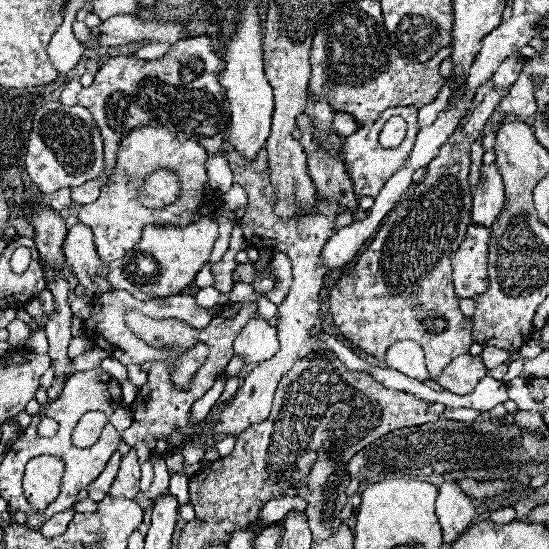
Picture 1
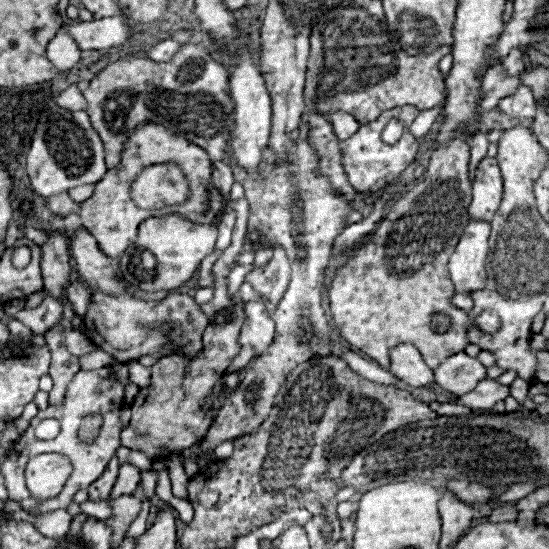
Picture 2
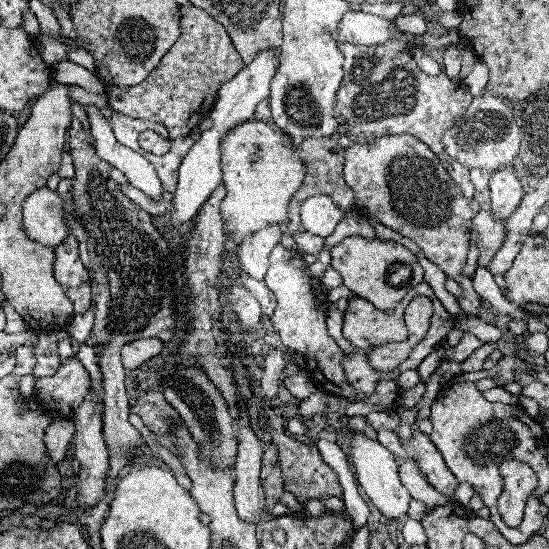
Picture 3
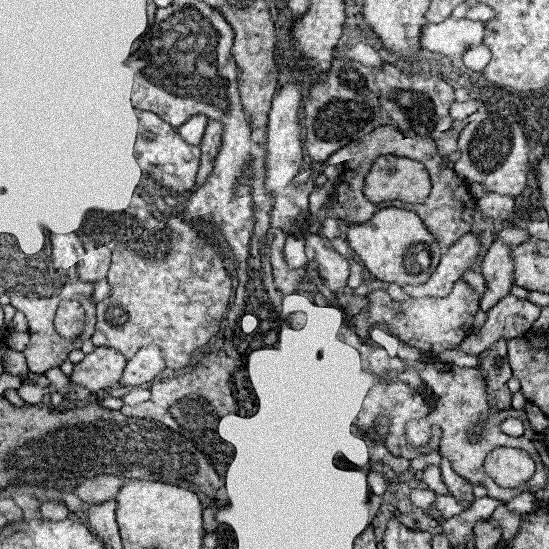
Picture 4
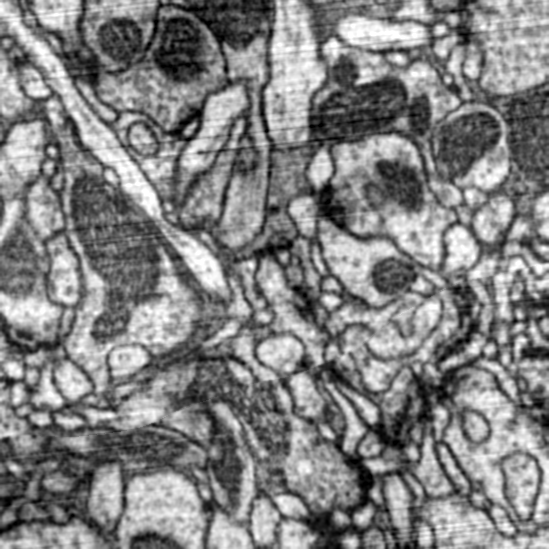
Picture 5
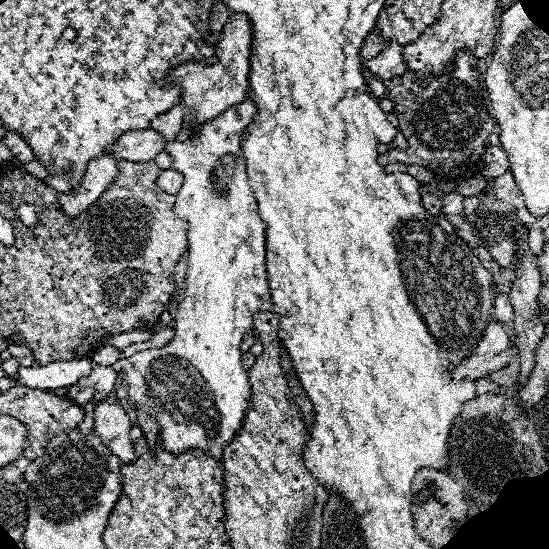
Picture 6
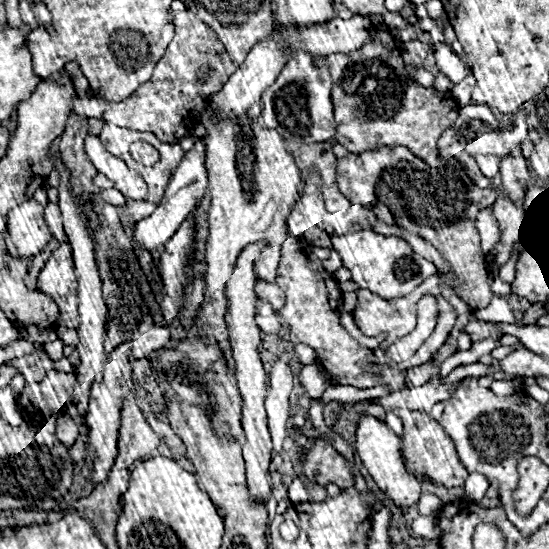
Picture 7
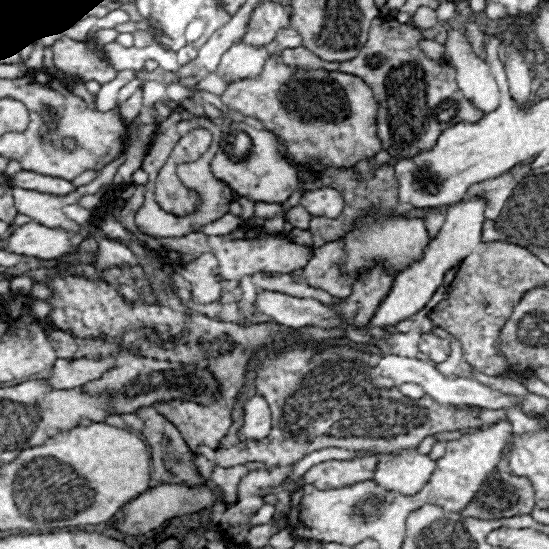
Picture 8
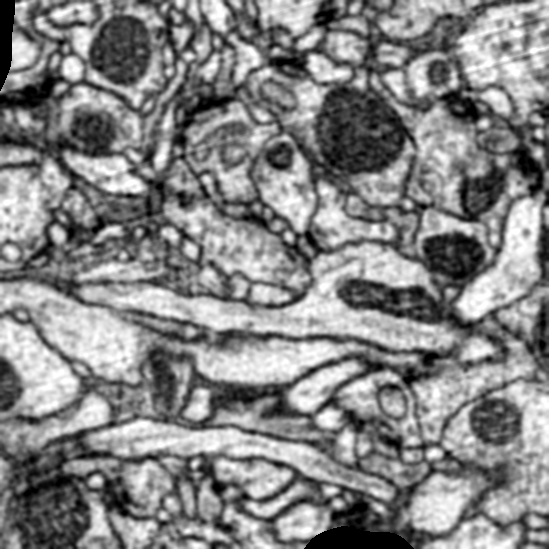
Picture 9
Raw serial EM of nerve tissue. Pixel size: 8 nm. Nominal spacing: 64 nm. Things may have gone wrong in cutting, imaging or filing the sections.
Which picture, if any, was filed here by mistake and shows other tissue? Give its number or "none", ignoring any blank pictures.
6

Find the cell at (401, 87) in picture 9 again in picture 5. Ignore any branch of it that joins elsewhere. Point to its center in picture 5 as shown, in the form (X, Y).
(474, 198)

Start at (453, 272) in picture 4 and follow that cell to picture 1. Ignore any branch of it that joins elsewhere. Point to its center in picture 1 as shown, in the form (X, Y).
(78, 250)

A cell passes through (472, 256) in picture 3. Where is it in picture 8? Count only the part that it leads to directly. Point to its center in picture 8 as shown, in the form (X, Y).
(211, 82)

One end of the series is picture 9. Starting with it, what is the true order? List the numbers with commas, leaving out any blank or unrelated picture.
9, 7, 3, 8, 5, 1, 2, 4

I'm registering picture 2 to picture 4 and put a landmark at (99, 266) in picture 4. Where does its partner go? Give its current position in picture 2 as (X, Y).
(459, 270)

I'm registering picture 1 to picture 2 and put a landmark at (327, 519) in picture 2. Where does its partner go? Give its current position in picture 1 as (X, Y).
(327, 519)

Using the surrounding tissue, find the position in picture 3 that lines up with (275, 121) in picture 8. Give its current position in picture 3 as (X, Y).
(411, 230)

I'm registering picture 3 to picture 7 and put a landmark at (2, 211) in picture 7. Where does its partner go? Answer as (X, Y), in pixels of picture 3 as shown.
(12, 204)

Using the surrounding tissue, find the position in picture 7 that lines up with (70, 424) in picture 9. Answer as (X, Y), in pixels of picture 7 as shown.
(122, 461)

